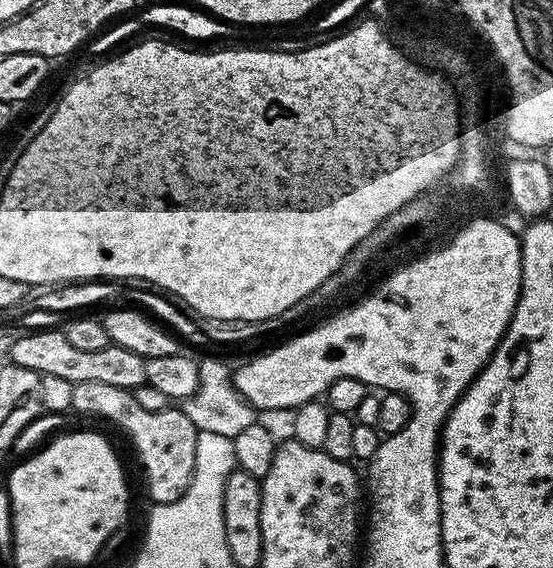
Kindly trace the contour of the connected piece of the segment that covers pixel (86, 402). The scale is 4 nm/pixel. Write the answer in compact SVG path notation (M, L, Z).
M89 380L74 383L72 407L82 414L99 414L100 417L115 422L130 437L130 442L134 445L134 450L138 453L143 468L146 469L146 486L150 489L151 503L175 502L180 500L180 496L184 496L184 492L194 475L196 440L198 439L199 430L193 426L192 420L182 409L167 408L162 411L148 411L136 402L131 391L112 388L112 384L91 384Z

